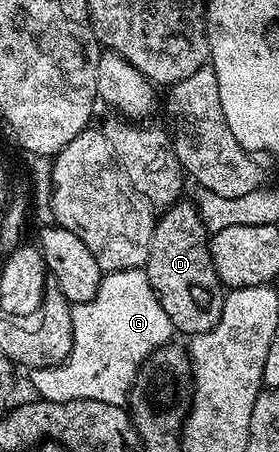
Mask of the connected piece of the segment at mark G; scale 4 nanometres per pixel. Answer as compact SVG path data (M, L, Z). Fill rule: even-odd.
M144 269L110 270L102 277L95 296L70 307L72 348L59 365L32 367L29 380L49 402L93 399L120 405L134 389L137 371L175 331L163 304L155 296Z

